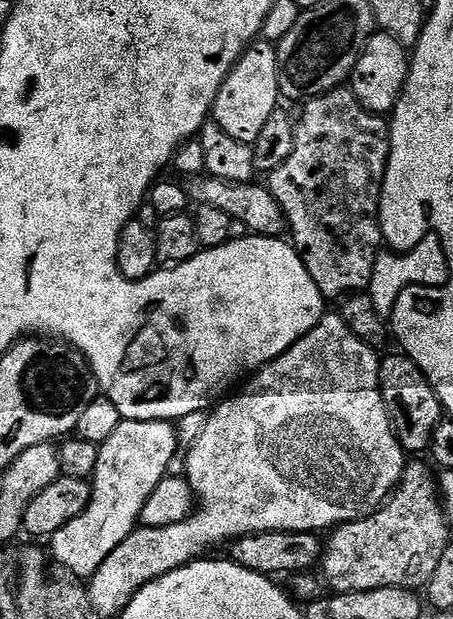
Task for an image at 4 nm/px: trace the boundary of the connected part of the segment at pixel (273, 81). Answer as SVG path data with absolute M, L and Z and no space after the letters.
M255 42L234 63L228 78L224 78L224 86L220 86L214 99L212 120L224 130L224 134L236 138L236 142L254 145L268 118L279 111L278 100L278 49L270 42Z

